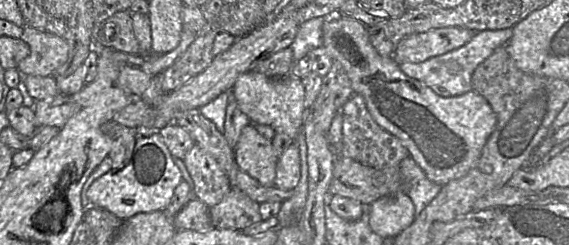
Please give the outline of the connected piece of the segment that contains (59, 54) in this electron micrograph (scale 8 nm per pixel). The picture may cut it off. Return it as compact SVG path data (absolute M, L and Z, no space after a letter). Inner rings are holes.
M25 26L21 39L29 46L28 55L16 67L22 74L22 79L26 75L54 76L56 69L69 56L67 38Z

